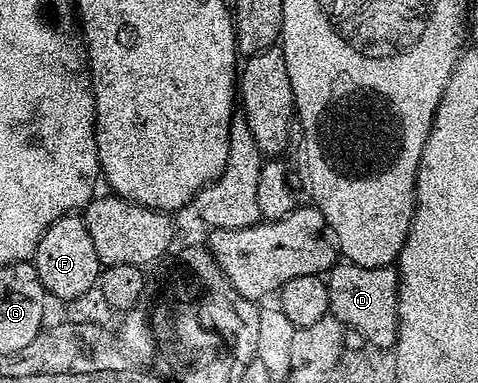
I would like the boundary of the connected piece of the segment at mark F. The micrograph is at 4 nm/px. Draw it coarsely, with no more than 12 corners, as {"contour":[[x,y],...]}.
{"contour":[[81,215],[62,216],[32,257],[47,293],[95,287],[103,264]]}

